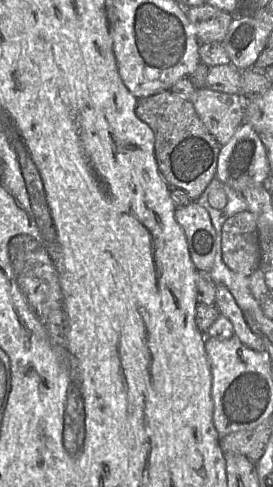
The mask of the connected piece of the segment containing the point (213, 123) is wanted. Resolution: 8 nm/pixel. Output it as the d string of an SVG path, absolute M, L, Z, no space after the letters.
M197 88L191 103L202 123L221 146L244 122L243 100L239 94Z

